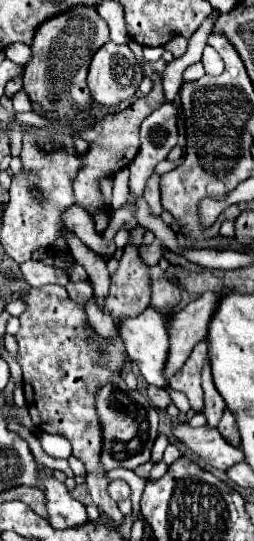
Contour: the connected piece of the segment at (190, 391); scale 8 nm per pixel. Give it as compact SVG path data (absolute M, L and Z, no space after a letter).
M200 342L200 344L194 346L194 350L192 350L190 358L186 360L186 364L182 366L182 370L176 376L172 376L172 380L170 380L170 388L178 390L178 392L184 392L190 400L190 406L196 412L200 412L202 406L204 406L204 402L202 402L204 392L202 392L202 386L200 386L202 366L206 362L204 358L206 358L206 344Z

